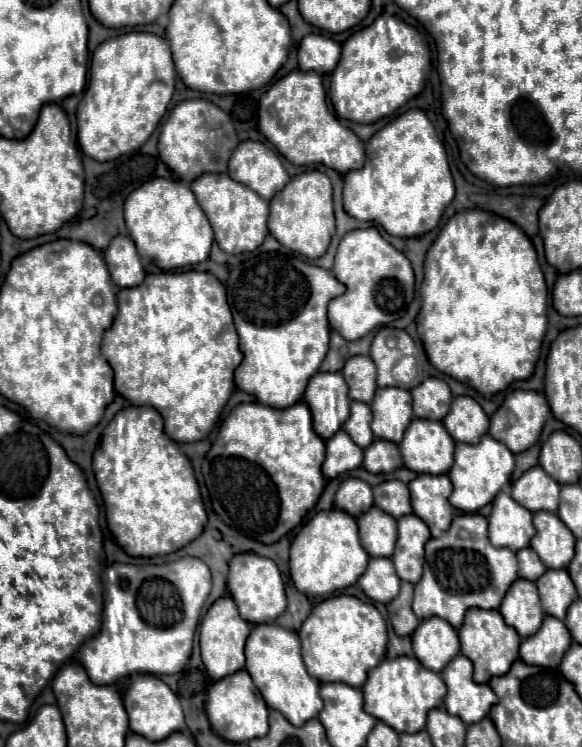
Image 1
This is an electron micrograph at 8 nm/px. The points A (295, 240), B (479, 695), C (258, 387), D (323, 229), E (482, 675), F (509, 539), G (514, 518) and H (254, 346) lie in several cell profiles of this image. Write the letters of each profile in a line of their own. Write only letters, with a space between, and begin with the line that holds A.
A D
B
C H
E
F G

